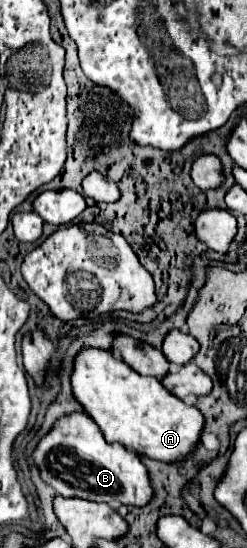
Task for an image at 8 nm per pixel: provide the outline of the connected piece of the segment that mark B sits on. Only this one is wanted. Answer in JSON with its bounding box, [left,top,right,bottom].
[34,412,154,508]

